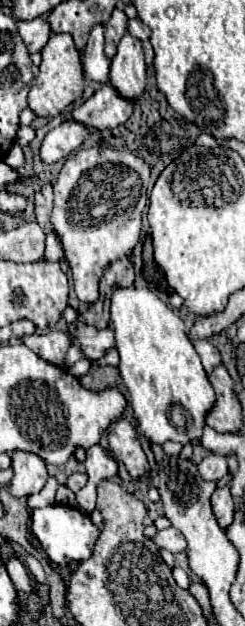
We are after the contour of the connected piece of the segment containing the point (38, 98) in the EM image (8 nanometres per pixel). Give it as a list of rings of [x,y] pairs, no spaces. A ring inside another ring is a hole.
[[[52,34],[48,44],[42,50],[42,64],[40,74],[32,82],[28,92],[28,108],[38,116],[54,116],[60,114],[66,106],[82,98],[84,90],[84,74],[80,64],[80,54],[72,42],[70,34]]]

